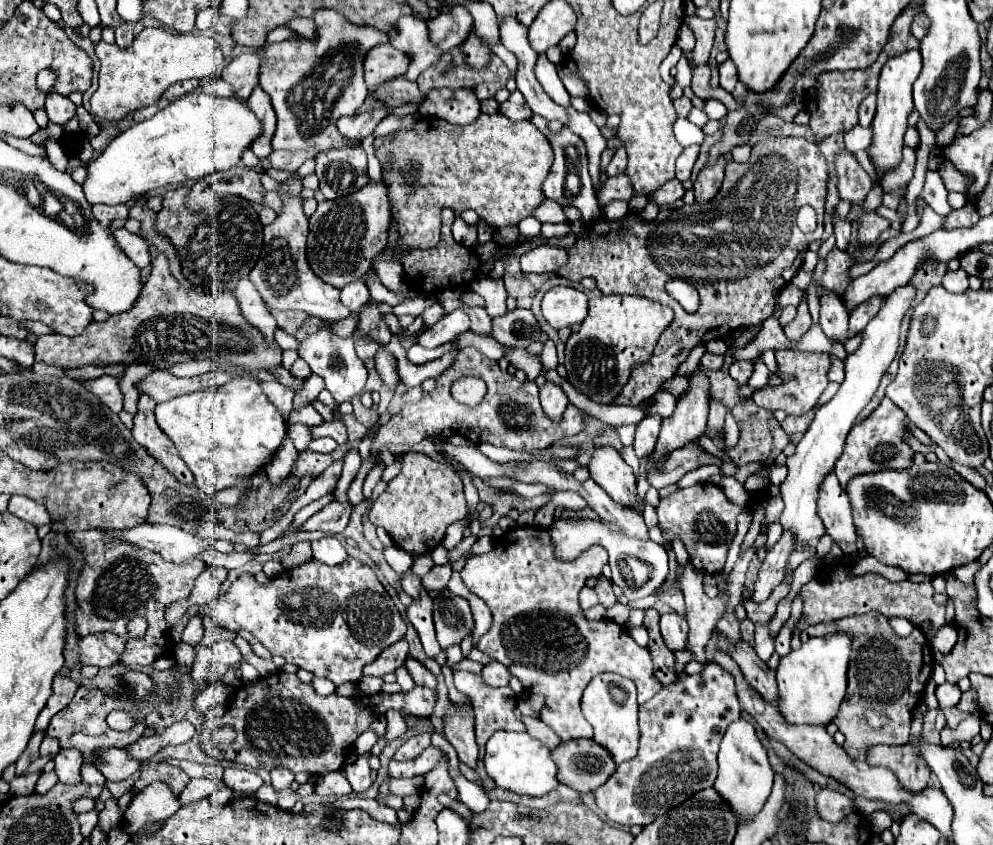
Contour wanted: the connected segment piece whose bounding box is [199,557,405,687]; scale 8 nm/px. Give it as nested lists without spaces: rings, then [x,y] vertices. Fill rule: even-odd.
[[[353,557],[335,567],[311,559],[299,567],[285,569],[271,579],[269,585],[259,585],[253,575],[241,575],[213,607],[209,603],[203,605],[199,617],[205,617],[209,611],[225,629],[249,631],[271,651],[271,655],[281,655],[287,663],[325,677],[337,687],[343,683],[359,683],[363,667],[373,663],[383,649],[405,637],[405,621],[401,619],[385,587],[379,583],[375,571]]]

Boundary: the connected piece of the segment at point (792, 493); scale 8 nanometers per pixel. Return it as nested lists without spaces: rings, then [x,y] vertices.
[[[911,283],[897,287],[891,295],[885,297],[885,303],[881,311],[869,321],[869,325],[863,329],[863,341],[859,349],[845,359],[845,381],[841,383],[835,397],[817,409],[815,419],[811,421],[807,433],[797,443],[797,451],[793,457],[787,457],[789,475],[781,483],[781,497],[785,501],[785,511],[779,517],[779,523],[783,529],[795,529],[799,537],[799,545],[805,545],[809,539],[819,539],[825,535],[825,525],[817,515],[817,497],[819,497],[819,483],[823,477],[833,471],[835,459],[841,455],[845,437],[855,425],[857,415],[865,409],[865,405],[875,395],[881,377],[889,369],[891,361],[895,359],[897,347],[899,347],[899,327],[901,319],[907,313],[911,301],[915,299],[915,287]]]

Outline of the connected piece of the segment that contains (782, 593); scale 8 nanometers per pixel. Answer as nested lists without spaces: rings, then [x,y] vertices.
[[[791,579],[778,585],[769,598],[763,603],[755,603],[752,599],[747,601],[741,600],[741,604],[745,607],[750,614],[747,614],[747,618],[751,619],[754,624],[765,625],[775,615],[777,605],[782,597],[786,597],[790,591]]]

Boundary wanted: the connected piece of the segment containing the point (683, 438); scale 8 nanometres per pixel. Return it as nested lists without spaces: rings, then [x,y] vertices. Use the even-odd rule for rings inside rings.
[[[693,375],[687,393],[677,401],[673,417],[663,419],[661,433],[655,443],[653,457],[663,459],[667,453],[681,449],[683,445],[701,437],[707,425],[709,413],[709,381],[705,375]]]

